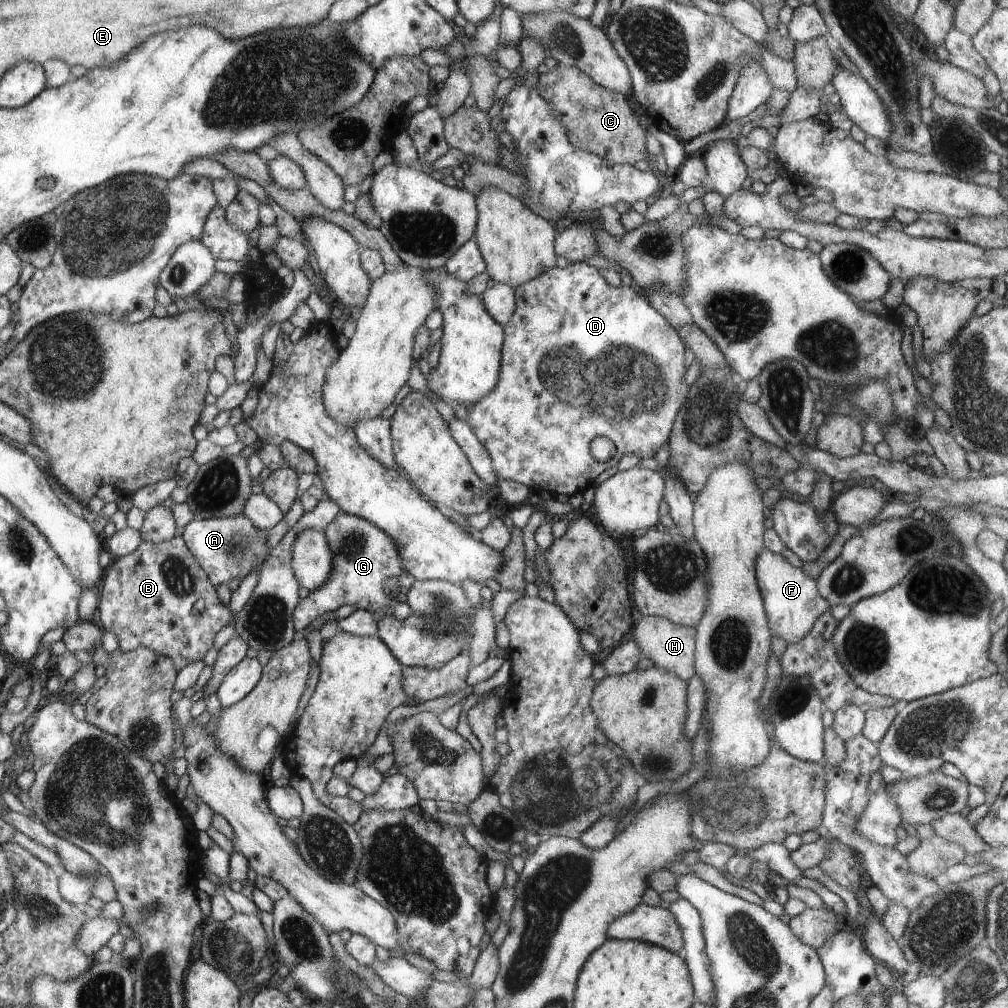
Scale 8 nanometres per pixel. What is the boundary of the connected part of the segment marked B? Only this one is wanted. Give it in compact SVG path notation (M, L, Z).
M182 537L159 543L143 540L132 554L113 559L98 589L100 628L104 632L116 634L119 649L129 653L139 647L146 647L173 660L178 671L190 662L203 660L204 654L212 648L212 638L216 636L216 632L232 622L230 608L220 602L214 582Z

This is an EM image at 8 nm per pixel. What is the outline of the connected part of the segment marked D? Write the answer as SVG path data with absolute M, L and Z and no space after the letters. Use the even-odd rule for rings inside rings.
M572 261L569 262L565 268L560 268L557 266L552 267L550 268L550 270L545 270L542 274L539 274L536 278L533 278L532 280L521 284L520 286L517 286L515 289L515 297L516 302L514 314L512 314L510 322L507 322L503 326L505 339L501 350L502 356L501 368L499 370L499 382L497 385L494 385L494 388L487 395L484 395L483 397L480 397L476 402L473 402L471 404L471 408L470 406L466 408L469 419L465 424L463 424L463 426L466 426L474 431L474 434L478 437L479 442L482 443L483 447L488 451L495 476L499 479L510 479L519 482L520 484L527 486L531 490L531 492L534 493L541 493L544 492L544 490L548 490L553 497L556 497L558 494L560 494L560 496L571 497L574 494L581 494L582 492L586 491L587 488L592 486L592 482L594 482L594 479L601 472L604 472L604 470L608 468L612 468L612 466L616 466L617 463L620 462L620 458L622 458L624 454L636 454L636 456L640 456L640 458L654 457L658 450L660 450L660 448L662 448L662 446L664 446L664 444L669 441L669 436L671 434L671 430L673 429L673 422L675 421L676 415L681 409L681 406L684 404L686 395L689 390L689 385L683 377L687 371L686 364L684 363L684 350L686 350L685 344L682 342L678 331L674 329L673 326L666 320L666 318L664 318L664 316L662 316L649 303L645 292L637 288L635 285L631 285L629 287L625 285L620 285L619 287L609 286L606 283L604 277L602 277L602 274L600 274L600 270L598 270L596 267L587 265L584 262ZM597 436L605 436L606 438L610 438L610 440L612 440L612 442L614 442L615 444L616 454L614 455L614 458L611 458L608 462L599 463L597 460L594 460L594 458L592 458L592 455L590 454L590 441Z

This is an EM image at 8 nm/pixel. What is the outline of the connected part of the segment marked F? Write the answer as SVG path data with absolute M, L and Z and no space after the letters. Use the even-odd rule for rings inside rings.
M765 548L758 555L755 564L755 577L764 601L771 636L782 638L787 646L800 642L802 637L810 632L818 618L831 608L831 604L820 594L817 580L804 573L800 567L794 567L788 563L780 553L773 553Z

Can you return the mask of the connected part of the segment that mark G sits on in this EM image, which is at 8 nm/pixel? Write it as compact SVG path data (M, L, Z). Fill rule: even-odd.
M341 511L337 518L322 531L327 538L331 552L332 574L321 587L310 591L309 595L298 601L294 609L294 622L298 630L304 630L318 616L335 612L343 604L356 606L374 614L382 610L394 610L396 600L388 598L383 592L383 583L388 578L398 578L401 592L397 600L404 600L415 578L403 567L397 544L374 523Z

